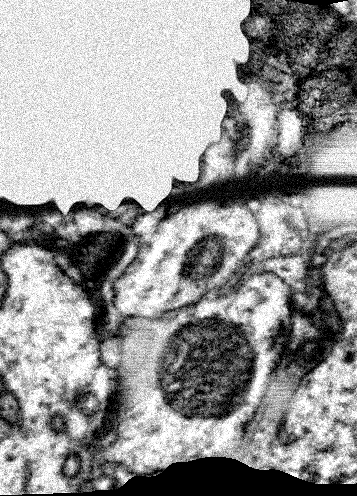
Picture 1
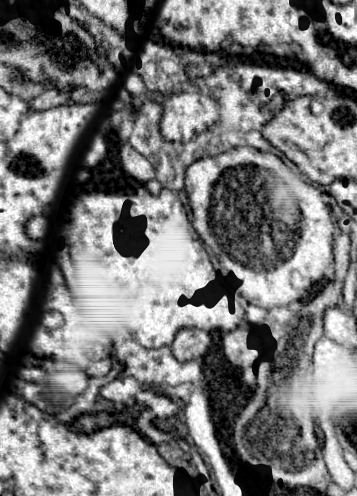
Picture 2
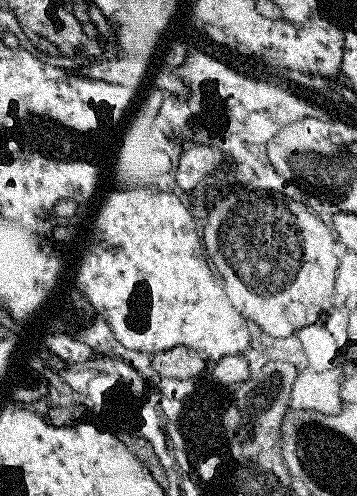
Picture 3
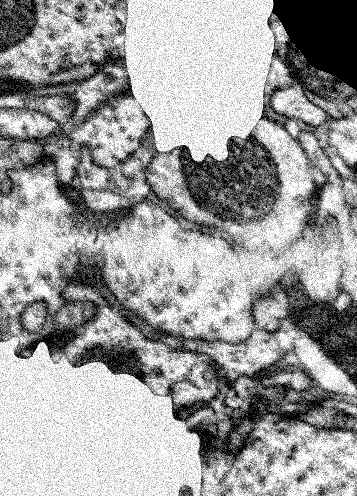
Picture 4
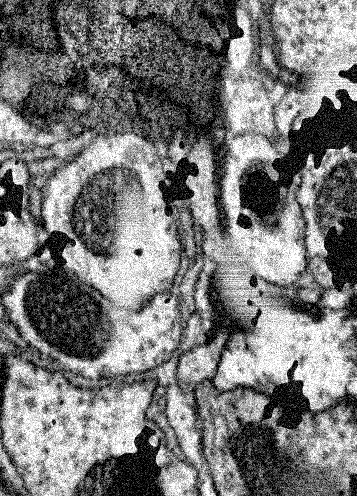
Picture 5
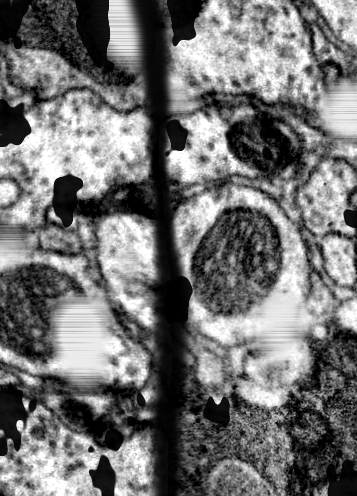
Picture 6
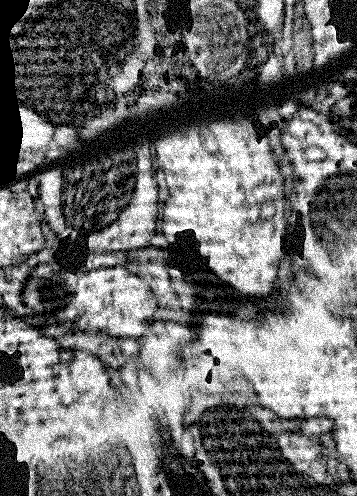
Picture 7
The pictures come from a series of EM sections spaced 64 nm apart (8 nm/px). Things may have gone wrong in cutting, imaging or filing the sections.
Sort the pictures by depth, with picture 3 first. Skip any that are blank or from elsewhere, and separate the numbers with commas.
3, 2, 4, 7, 6, 1, 5

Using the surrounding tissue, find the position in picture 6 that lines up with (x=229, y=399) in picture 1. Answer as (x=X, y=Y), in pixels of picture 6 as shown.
(x=5, y=333)

